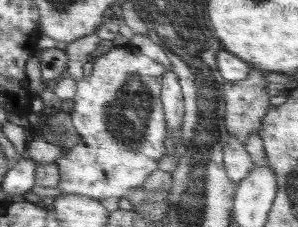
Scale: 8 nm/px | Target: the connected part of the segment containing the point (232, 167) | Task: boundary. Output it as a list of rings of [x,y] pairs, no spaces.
[[[229,135],[227,141],[223,146],[223,165],[230,181],[237,184],[251,173],[253,160],[235,136]]]

